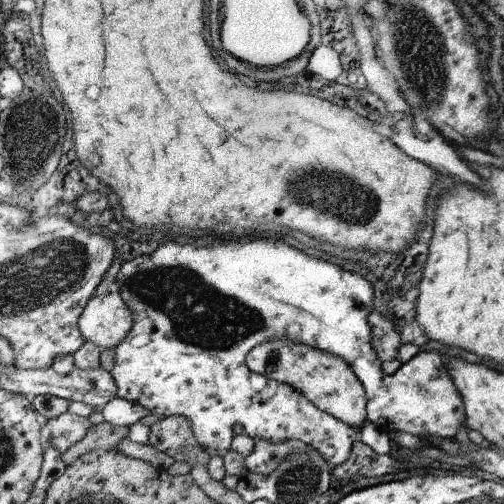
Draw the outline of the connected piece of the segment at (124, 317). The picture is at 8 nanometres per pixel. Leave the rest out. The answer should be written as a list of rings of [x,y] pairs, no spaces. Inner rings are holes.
[[[113,290],[107,296],[91,298],[77,324],[83,340],[91,342],[101,352],[117,348],[127,338],[133,328],[133,314],[119,290]]]

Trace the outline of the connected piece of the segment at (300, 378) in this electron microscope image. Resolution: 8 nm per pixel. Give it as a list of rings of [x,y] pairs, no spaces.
[[[275,338],[271,342],[253,346],[247,354],[245,364],[255,374],[261,374],[269,380],[275,380],[275,382],[295,388],[309,402],[313,402],[319,410],[331,414],[333,418],[337,418],[353,428],[361,428],[361,424],[367,420],[365,388],[359,382],[353,368],[343,358],[339,358],[335,354],[323,352],[309,344],[293,342],[289,338]]]

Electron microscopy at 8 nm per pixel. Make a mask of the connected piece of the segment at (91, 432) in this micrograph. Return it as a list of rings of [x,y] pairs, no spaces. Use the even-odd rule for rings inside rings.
[[[103,422],[103,424],[93,424],[91,428],[87,428],[85,436],[75,442],[73,446],[69,446],[59,458],[63,462],[63,466],[71,466],[77,458],[93,452],[93,450],[103,450],[103,452],[109,452],[109,450],[115,450],[117,444],[129,434],[129,426],[113,426],[109,422]]]

